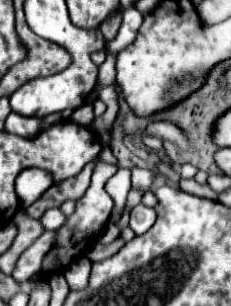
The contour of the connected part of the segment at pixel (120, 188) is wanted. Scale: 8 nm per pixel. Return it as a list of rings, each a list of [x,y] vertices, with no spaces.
[[[118,169],[116,175],[106,185],[106,191],[108,191],[108,195],[114,199],[115,203],[112,211],[112,217],[115,222],[118,222],[120,219],[120,214],[126,203],[126,195],[128,195],[130,187],[132,187],[132,183],[130,183],[130,171],[128,169]]]

